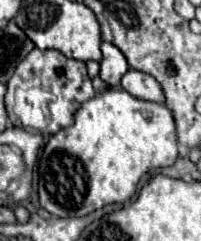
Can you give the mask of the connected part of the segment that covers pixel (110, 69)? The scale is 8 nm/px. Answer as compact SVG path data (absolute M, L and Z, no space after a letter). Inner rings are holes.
M102 42L102 60L100 60L100 78L108 84L108 86L118 86L120 78L124 76L124 72L128 70L128 62L124 58L124 54L108 42Z

